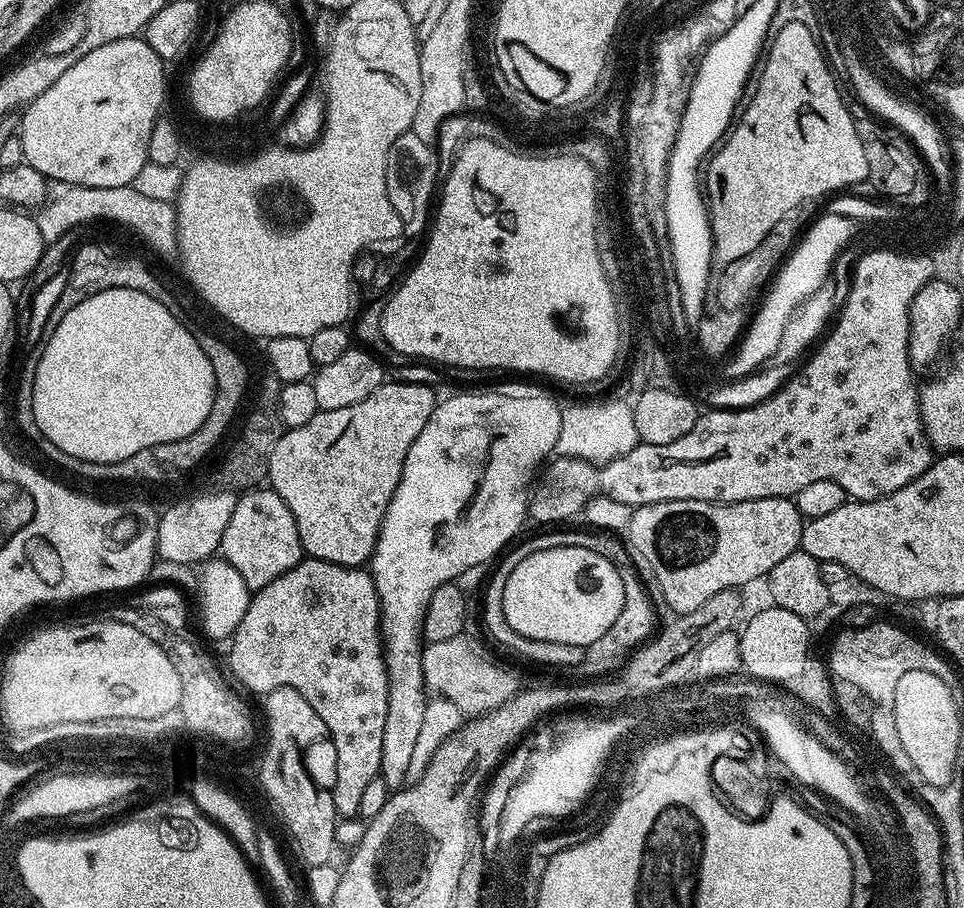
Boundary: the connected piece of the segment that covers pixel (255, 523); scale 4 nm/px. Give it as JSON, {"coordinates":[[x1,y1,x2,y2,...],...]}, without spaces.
{"coordinates":[[268,486,245,491,237,499,218,552,230,566,234,566,234,570,238,570,238,574,242,574,242,582,246,582,249,590,270,586,274,578,286,574,286,570,306,556,304,547,300,545,294,514,290,514,286,502,282,502,282,498,278,498,278,494]]}

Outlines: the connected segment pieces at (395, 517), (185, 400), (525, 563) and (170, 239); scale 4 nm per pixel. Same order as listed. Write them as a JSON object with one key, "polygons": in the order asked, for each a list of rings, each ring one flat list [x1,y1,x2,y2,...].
{"polygons":[[[460,392,457,396,446,397,445,400,443,397,437,403,426,426,422,426,422,434,414,438,414,446,410,446,406,454,400,481,384,515,376,539,376,549,372,552,370,561,372,581,376,583,380,599,384,665,388,668,388,713,386,730,382,734,379,775,390,790,405,787,410,770,410,757,429,702,422,674,422,637,426,606,438,586,455,582,458,576,470,567,487,565,491,556,499,557,517,539,516,531,523,526,528,516,528,502,534,477,541,465,556,452,561,411,561,405,556,405,548,396]],[[115,288,94,294,86,298,86,302,78,302,62,322,58,322,58,330,54,330,47,337,44,352,39,353,40,361,34,374,32,386,32,417,42,434,54,442,60,450,74,458,82,458,86,462,121,462,130,458,140,450,159,449,166,442,174,442,178,438,186,438,186,434,194,434,202,422,206,422,206,414,210,414,210,406,216,397,216,379,214,370,202,350,199,339,176,317,173,309,167,308,162,302,150,298,150,294,142,294,138,290,129,288]],[[562,546,561,548,551,548,550,550,538,550,534,554,530,554,530,558,525,558,522,562,518,562,518,566,514,566,510,578,506,578,506,590,502,590,502,610,506,614,506,622,510,622,510,626,518,634,524,635,528,639,541,639,552,643,569,643,584,648,594,642,598,642,598,638,602,638,602,634,606,634,606,630,610,630,610,626,614,626,618,614,622,614,623,601,623,580,619,577,616,567,602,554,596,554,592,550,582,549,578,546]],[[68,186,61,196,53,195,35,213,35,220,45,242,61,240,69,235,79,224,88,224,91,220,113,220,132,232,137,232,150,247,162,255,168,256,177,251,176,210,169,201,159,201,143,195,133,186,127,188,77,188]]]}

